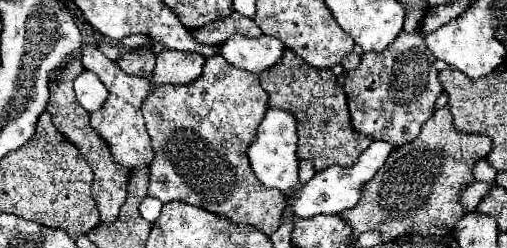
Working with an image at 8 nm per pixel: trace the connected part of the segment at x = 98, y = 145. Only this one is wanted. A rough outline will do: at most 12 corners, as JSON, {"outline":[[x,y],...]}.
{"outline":[[71,59],[51,83],[53,125],[93,169],[93,199],[111,223],[127,197],[129,169],[89,129],[73,81]]}

